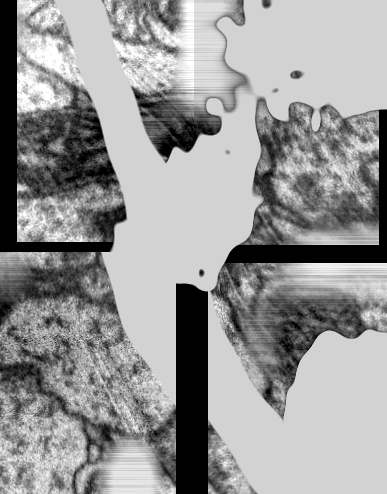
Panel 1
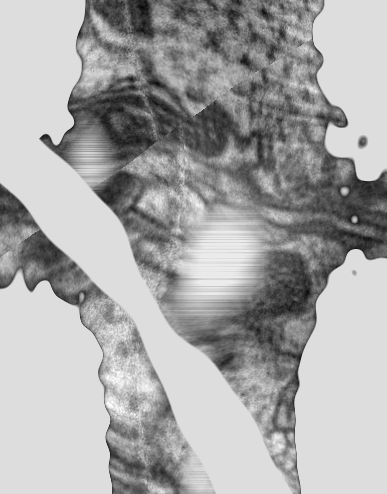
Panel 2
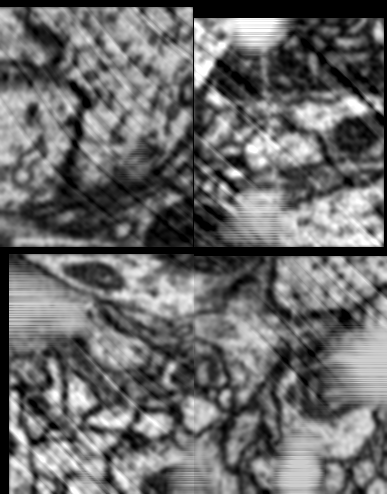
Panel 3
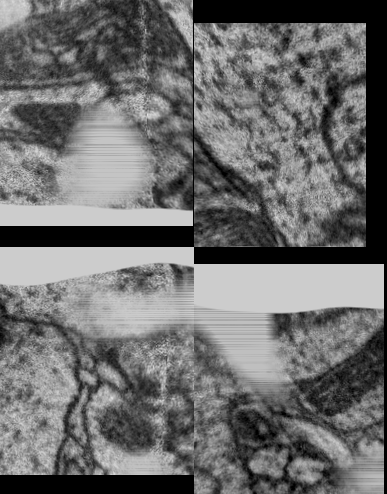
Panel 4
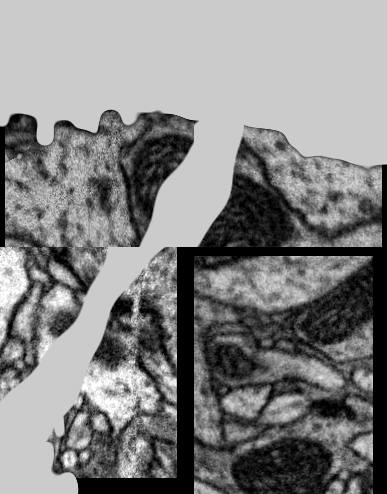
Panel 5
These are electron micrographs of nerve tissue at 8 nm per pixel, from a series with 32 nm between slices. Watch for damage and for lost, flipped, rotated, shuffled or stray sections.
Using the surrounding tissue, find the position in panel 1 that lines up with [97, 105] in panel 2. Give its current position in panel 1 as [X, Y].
[160, 103]

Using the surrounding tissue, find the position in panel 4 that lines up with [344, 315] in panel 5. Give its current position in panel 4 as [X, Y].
[342, 391]

